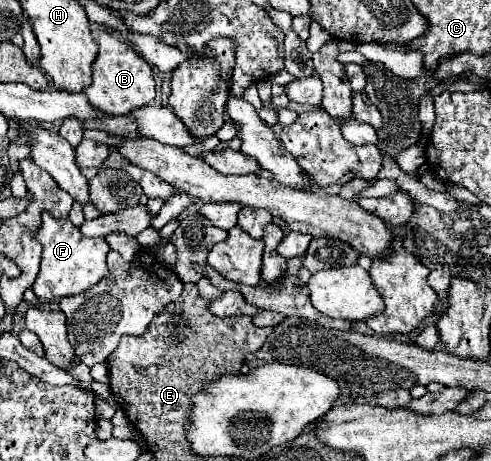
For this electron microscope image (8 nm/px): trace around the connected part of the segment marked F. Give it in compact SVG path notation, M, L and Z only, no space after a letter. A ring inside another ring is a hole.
M42 213L42 225L34 231L34 239L42 245L40 273L32 285L40 301L56 301L62 297L78 295L84 289L90 289L92 285L96 285L108 273L106 255L110 251L110 245L106 243L106 239L84 237L80 229L72 225L68 219L58 221L50 217L50 213Z

